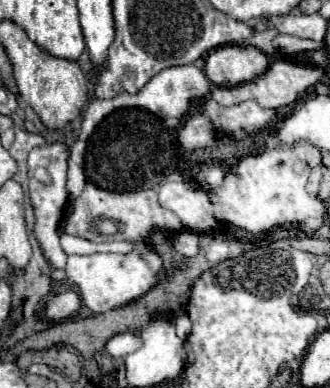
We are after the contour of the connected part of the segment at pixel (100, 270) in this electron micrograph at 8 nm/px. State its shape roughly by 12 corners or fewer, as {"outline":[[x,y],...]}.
{"outline":[[143,253],[67,259],[67,277],[93,313],[131,303],[155,285]]}

